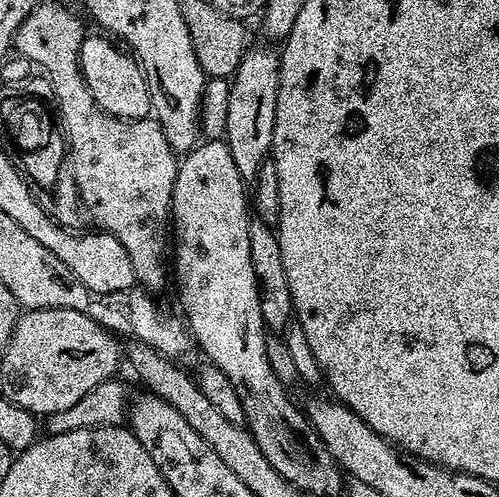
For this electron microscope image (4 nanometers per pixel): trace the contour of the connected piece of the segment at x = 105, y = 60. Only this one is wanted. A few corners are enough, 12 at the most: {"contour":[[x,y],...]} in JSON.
{"contour":[[86,36],[79,65],[112,117],[152,112],[147,76],[108,38]]}

